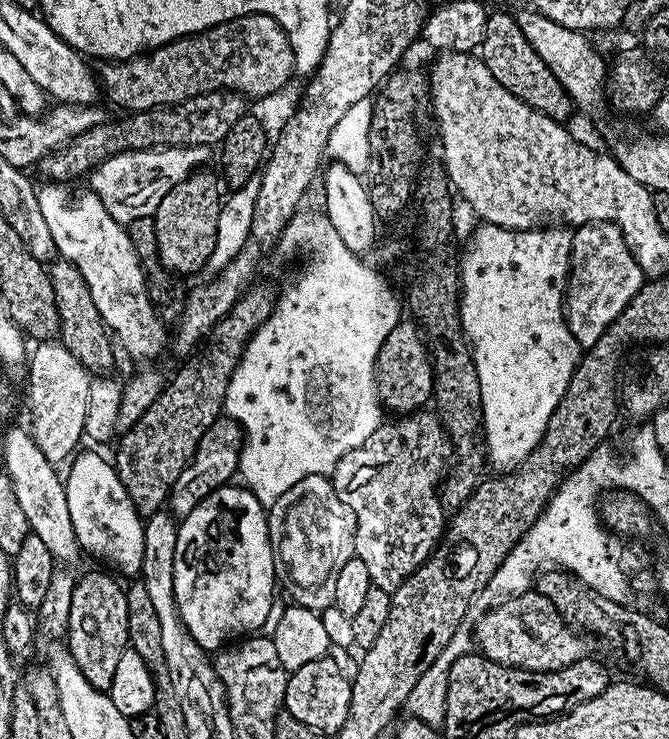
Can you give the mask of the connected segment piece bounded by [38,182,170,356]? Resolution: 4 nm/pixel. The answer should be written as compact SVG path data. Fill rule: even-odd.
M48 182L39 189L38 195L42 206L42 218L46 218L46 227L50 230L50 238L54 238L57 253L69 260L90 286L90 298L94 298L94 306L98 306L98 314L104 319L104 326L132 356L156 356L169 343L170 336L164 333L166 324L160 320L157 305L148 297L148 280L144 277L145 265L141 263L135 246L128 236L125 225L119 224L110 214L95 193L85 190L76 201L68 197L67 187L56 182Z

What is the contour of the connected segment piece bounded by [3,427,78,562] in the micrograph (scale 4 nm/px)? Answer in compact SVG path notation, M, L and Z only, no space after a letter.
M27 427L12 428L4 436L4 468L14 486L14 495L18 498L18 506L22 506L22 514L26 514L26 522L31 535L42 538L46 542L46 550L50 550L53 558L60 562L72 560L78 553L78 543L74 534L74 526L70 522L70 506L66 502L64 480L56 471L57 465L50 463L46 454L38 450L31 431Z

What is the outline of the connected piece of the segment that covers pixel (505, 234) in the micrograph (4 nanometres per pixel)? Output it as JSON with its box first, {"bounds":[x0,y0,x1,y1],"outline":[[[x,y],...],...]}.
{"bounds":[458,223,582,474],"outline":[[[481,223],[479,227],[480,229],[473,234],[472,241],[469,242],[468,249],[464,252],[464,261],[459,261],[458,264],[461,290],[460,327],[474,353],[478,382],[482,386],[482,414],[484,415],[482,439],[486,449],[486,460],[491,467],[492,464],[496,467],[497,473],[507,474],[519,469],[525,458],[540,445],[540,441],[543,440],[548,429],[548,424],[552,421],[554,410],[558,406],[558,402],[562,402],[562,398],[572,381],[572,375],[576,373],[576,368],[580,365],[582,347],[575,340],[574,334],[568,329],[568,321],[565,317],[565,289],[568,287],[569,267],[572,262],[573,233],[564,226],[541,226],[517,230]]]}

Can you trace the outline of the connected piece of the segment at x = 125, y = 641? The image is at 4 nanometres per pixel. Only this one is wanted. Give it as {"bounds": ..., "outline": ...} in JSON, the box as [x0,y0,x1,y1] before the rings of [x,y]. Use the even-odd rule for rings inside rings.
{"bounds":[66,572,129,692],"outline":[[[88,572],[73,583],[66,647],[68,655],[82,672],[82,678],[98,691],[108,692],[118,660],[129,647],[129,636],[125,589],[106,573]]]}

